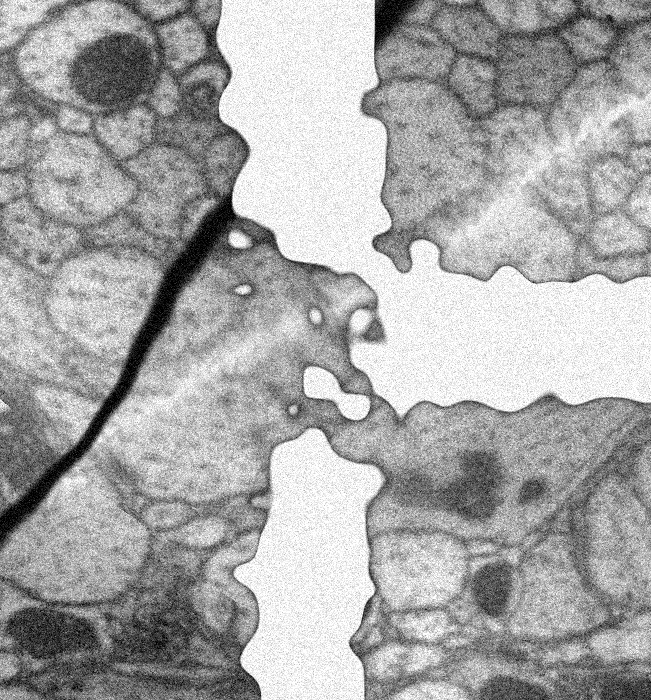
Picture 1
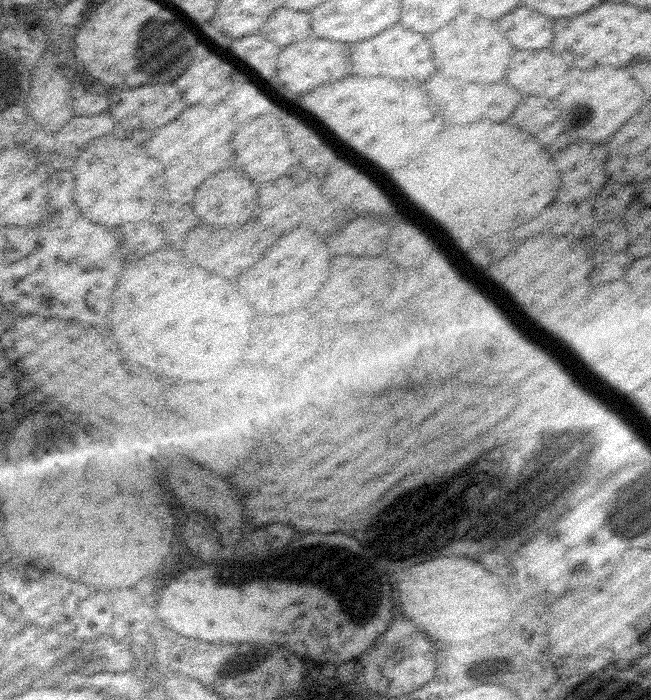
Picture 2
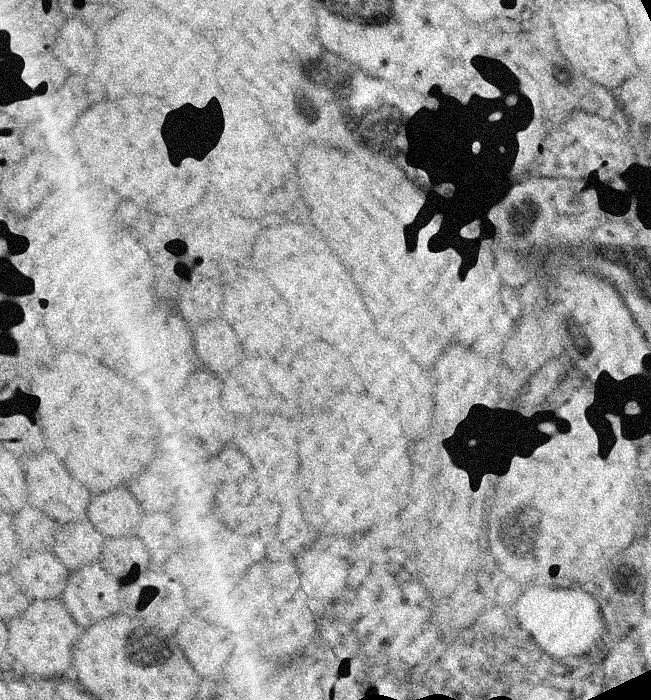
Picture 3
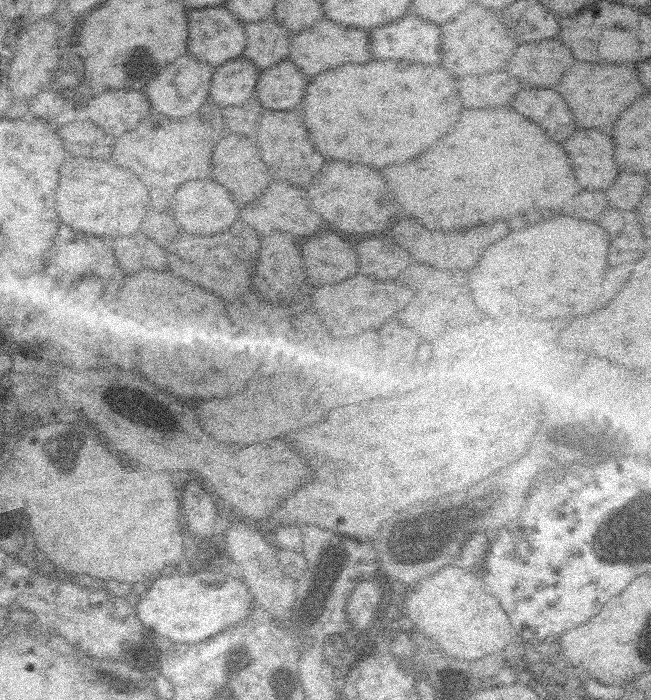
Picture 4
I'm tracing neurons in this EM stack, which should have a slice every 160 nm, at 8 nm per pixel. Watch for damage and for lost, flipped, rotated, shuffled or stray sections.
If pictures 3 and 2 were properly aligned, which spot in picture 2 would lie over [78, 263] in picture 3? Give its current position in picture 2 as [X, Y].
[483, 185]

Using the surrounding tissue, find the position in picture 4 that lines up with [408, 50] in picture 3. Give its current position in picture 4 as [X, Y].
[561, 552]

